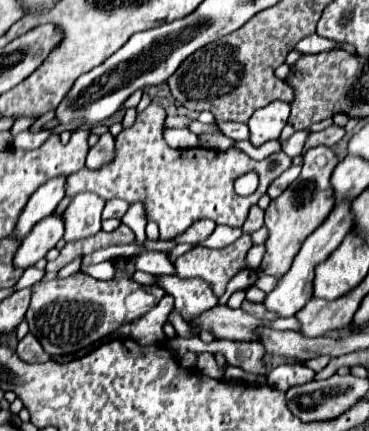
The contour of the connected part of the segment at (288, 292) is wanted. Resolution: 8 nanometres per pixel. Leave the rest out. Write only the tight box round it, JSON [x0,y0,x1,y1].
[263,202,353,318]

